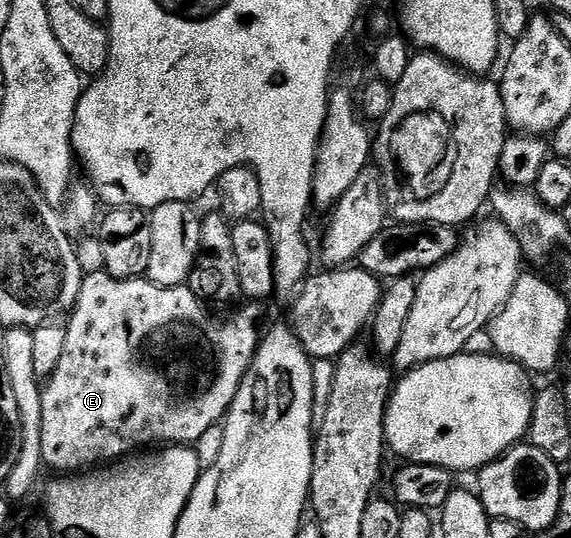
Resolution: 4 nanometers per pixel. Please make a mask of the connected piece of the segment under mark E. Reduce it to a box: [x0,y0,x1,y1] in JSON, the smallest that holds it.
[41,271,261,475]

